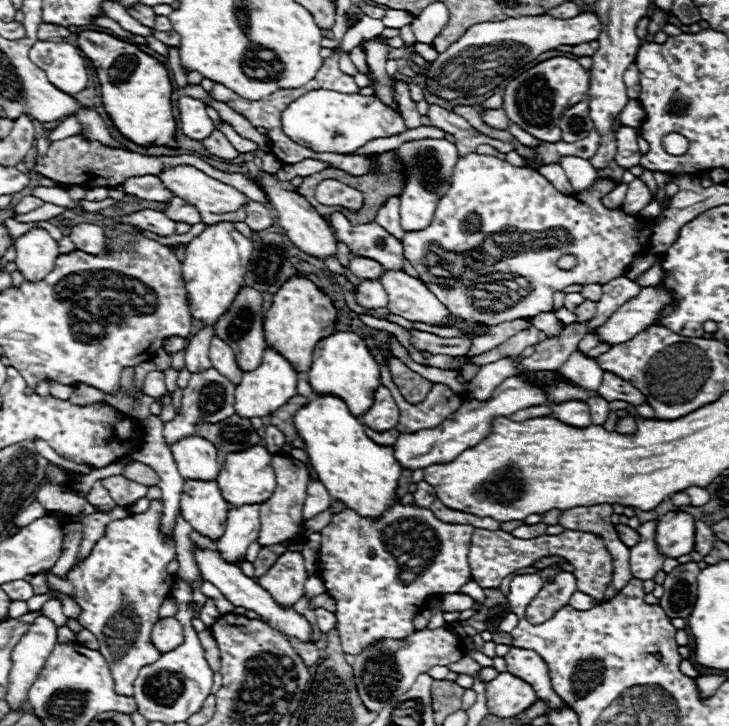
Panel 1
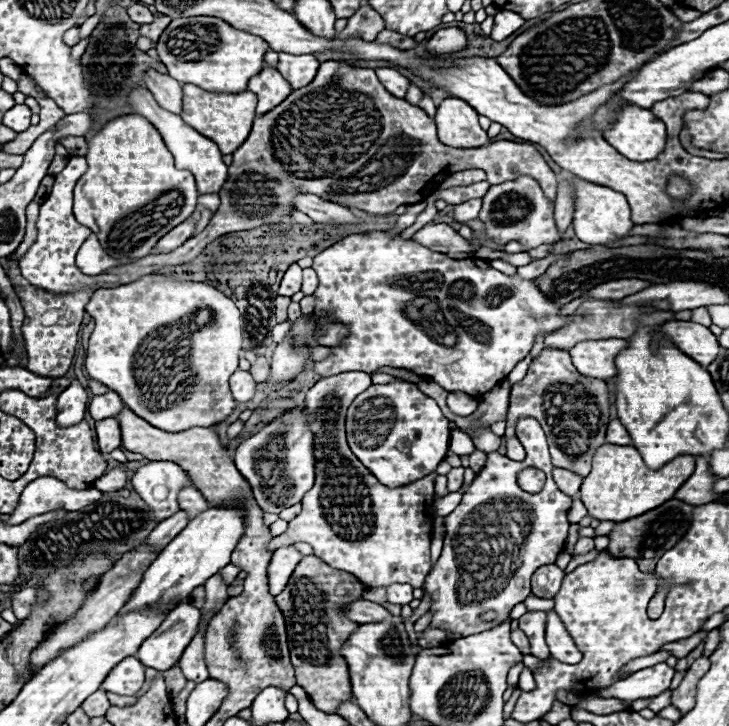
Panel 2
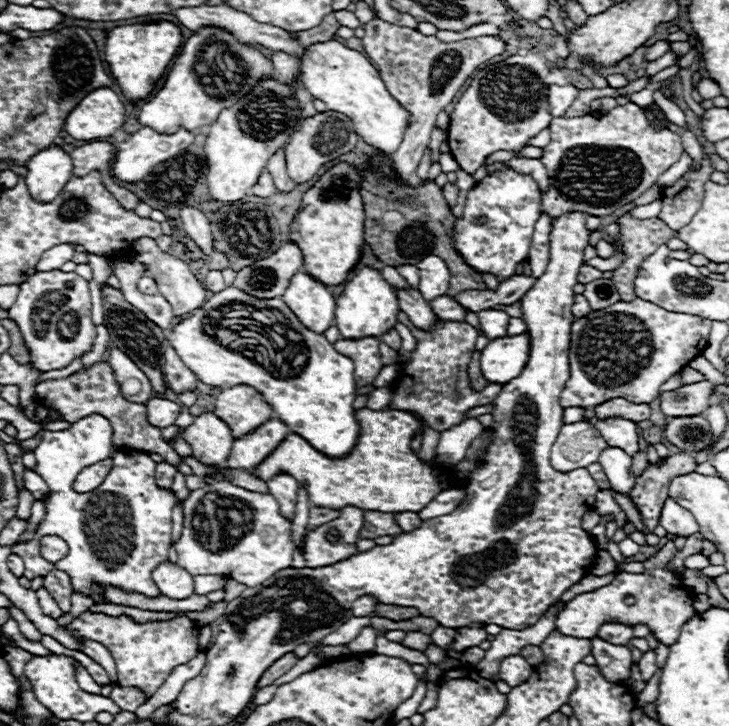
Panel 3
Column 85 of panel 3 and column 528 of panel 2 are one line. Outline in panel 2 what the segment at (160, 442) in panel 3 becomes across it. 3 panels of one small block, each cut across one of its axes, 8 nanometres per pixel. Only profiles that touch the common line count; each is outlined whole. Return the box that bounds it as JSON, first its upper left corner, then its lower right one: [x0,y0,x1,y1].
[506,350,610,478]

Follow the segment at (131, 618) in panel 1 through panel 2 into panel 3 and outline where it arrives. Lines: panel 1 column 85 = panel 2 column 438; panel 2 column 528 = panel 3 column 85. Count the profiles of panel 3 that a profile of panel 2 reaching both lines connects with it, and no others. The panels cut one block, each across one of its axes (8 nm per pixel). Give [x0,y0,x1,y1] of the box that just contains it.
[12,414,178,604]

